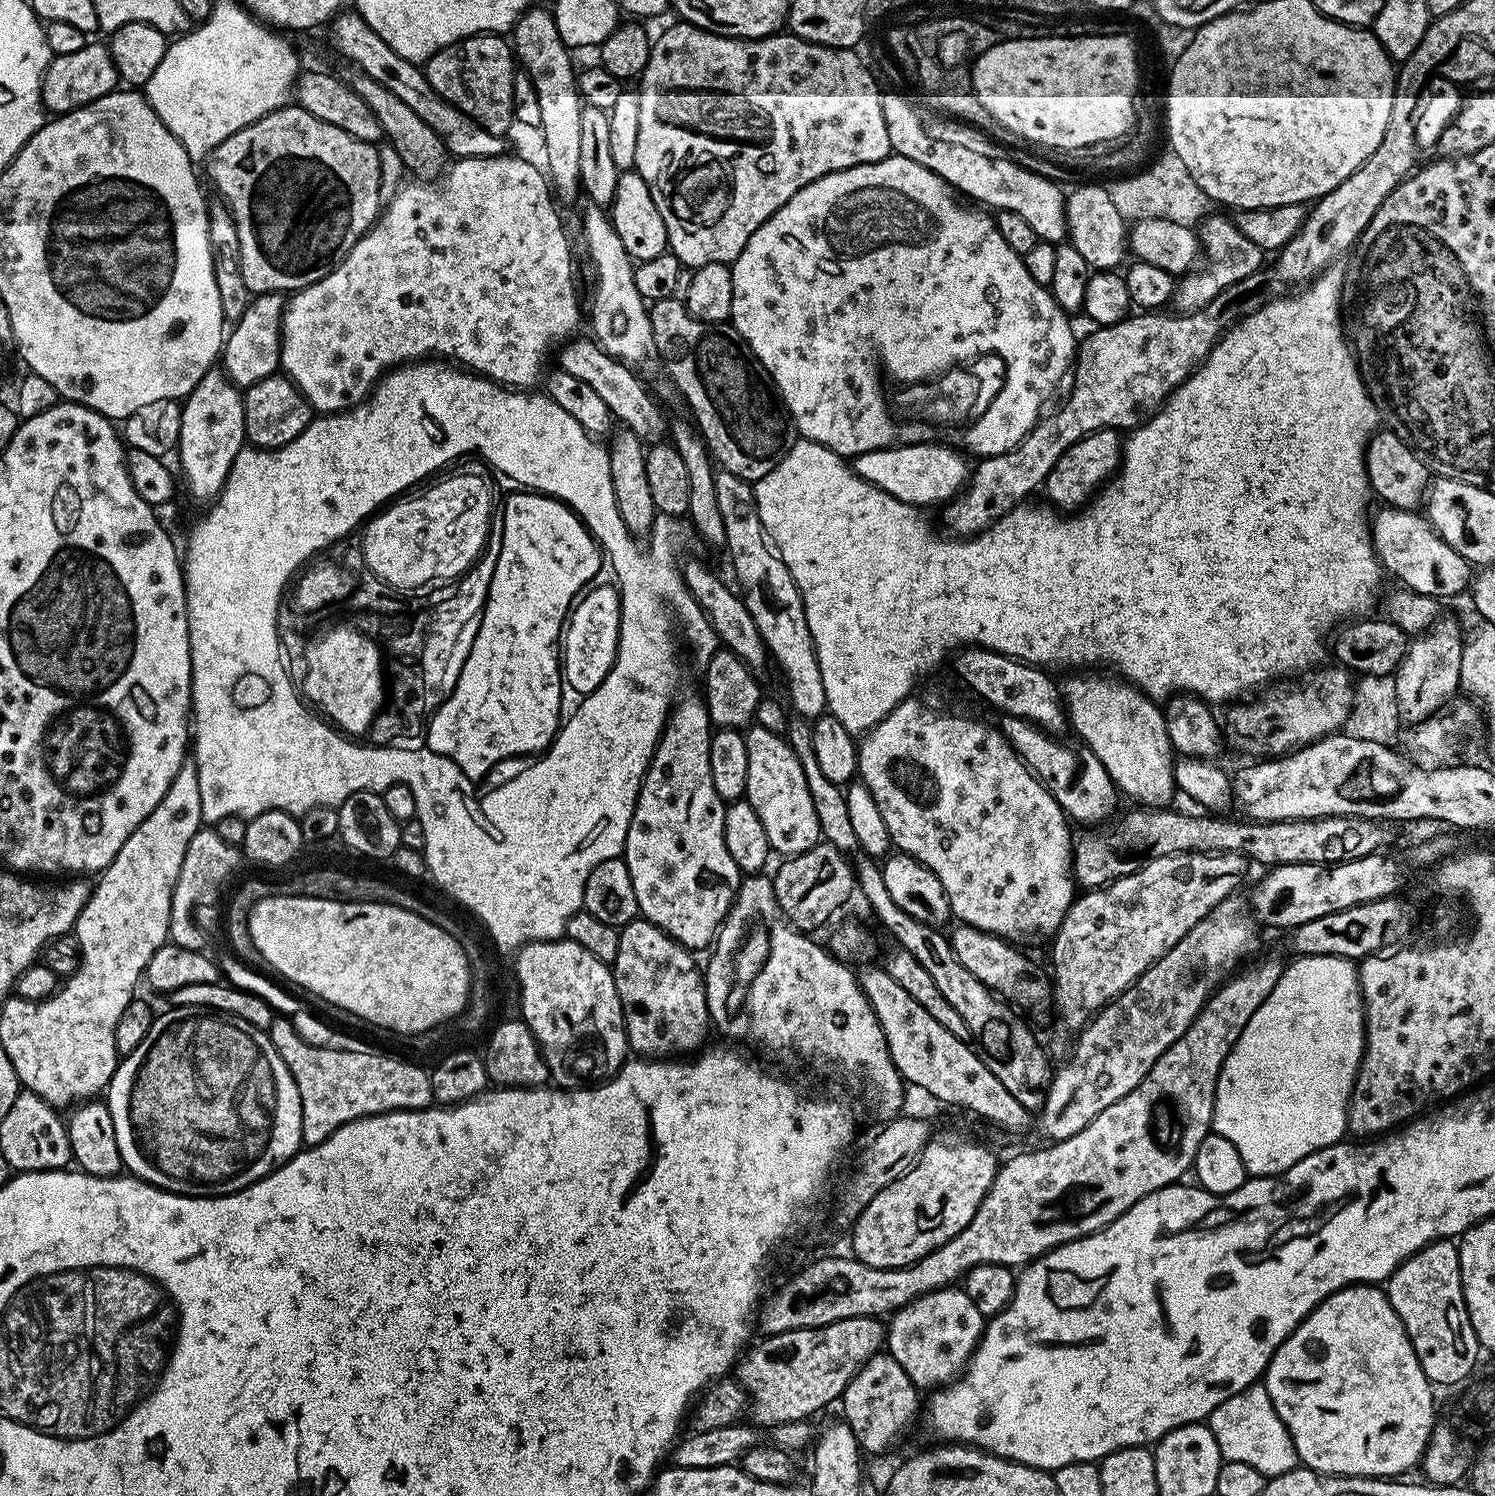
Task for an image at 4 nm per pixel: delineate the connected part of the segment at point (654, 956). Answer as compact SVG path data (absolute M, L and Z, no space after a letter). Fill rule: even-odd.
M637 918L620 929L618 954L610 967L622 1002L628 1047L633 1053L644 1058L692 1054L707 1038L710 1017L704 977L701 969L696 969L692 956L695 955L689 949L683 948L674 937L649 920Z

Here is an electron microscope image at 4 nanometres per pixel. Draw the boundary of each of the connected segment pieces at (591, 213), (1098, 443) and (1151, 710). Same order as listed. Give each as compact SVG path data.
M588 206L584 221L580 224L584 235L584 248L592 263L592 276L596 285L592 288L592 332L597 344L614 357L623 358L629 365L637 366L647 356L656 356L654 334L648 317L649 305L634 286L634 261L626 254L622 238L614 230L605 209Z
M1103 428L1084 436L1058 458L1054 470L1044 479L1042 492L1057 509L1072 514L1085 507L1092 497L1116 475L1122 463L1122 436L1115 428Z
M1092 670L1087 674L1072 674L1062 684L1062 696L1066 701L1066 711L1071 731L1077 732L1084 739L1083 747L1092 752L1110 774L1117 789L1136 799L1135 803L1150 808L1162 808L1171 805L1172 795L1177 795L1176 769L1174 751L1167 733L1165 709L1157 701L1150 699L1135 684L1116 674L1099 676L1099 671Z

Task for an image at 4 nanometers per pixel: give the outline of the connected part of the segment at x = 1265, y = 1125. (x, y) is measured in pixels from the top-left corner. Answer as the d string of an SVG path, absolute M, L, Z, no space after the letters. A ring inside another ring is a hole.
M1296 956L1296 957L1295 957L1295 959L1293 959L1293 961L1294 961L1294 962L1293 962L1293 964L1292 964L1292 965L1291 965L1291 964L1290 964L1290 963L1289 963L1289 964L1288 964L1288 965L1287 965L1287 967L1285 967L1285 969L1284 969L1284 972L1283 972L1283 973L1282 973L1282 974L1281 974L1281 977L1280 977L1280 979L1278 979L1278 984L1277 984L1277 985L1276 985L1276 986L1274 986L1274 990L1271 990L1271 991L1270 991L1270 996L1269 996L1269 997L1268 997L1268 998L1266 998L1266 1002L1262 1002L1262 1006L1258 1006L1258 1010L1254 1010L1254 1018L1250 1018L1250 1022L1246 1022L1246 1030L1242 1030L1242 1034L1241 1034L1241 1035L1240 1035L1240 1037L1239 1037L1239 1038L1238 1038L1238 1042L1234 1042L1234 1046L1233 1046L1233 1047L1232 1047L1232 1049L1231 1049L1231 1050L1230 1050L1230 1054L1229 1054L1229 1055L1228 1055L1228 1057L1227 1057L1227 1058L1226 1058L1226 1062L1225 1062L1225 1063L1224 1063L1224 1065L1223 1065L1223 1066L1222 1066L1222 1070L1221 1070L1221 1071L1220 1071L1220 1077L1218 1077L1218 1079L1217 1079L1217 1080L1216 1080L1216 1101L1215 1101L1215 1102L1214 1102L1214 1110L1213 1110L1213 1111L1212 1111L1212 1126L1211 1126L1211 1131L1212 1131L1212 1132L1213 1132L1213 1133L1215 1133L1215 1135L1218 1135L1218 1136L1221 1136L1221 1137L1222 1137L1222 1138L1226 1138L1226 1142L1234 1142L1234 1150L1238 1150L1238 1154L1239 1154L1239 1155L1240 1155L1240 1156L1241 1156L1241 1157L1242 1157L1242 1162L1243 1162L1243 1163L1244 1163L1244 1165L1245 1165L1245 1166L1246 1166L1246 1170L1247 1170L1247 1171L1248 1171L1248 1174L1249 1174L1249 1177L1254 1177L1254 1176L1278 1176L1278 1175L1280 1175L1280 1173L1282 1173L1282 1172L1285 1172L1285 1171L1286 1171L1286 1170L1290 1170L1290 1166L1294 1166L1294 1165L1295 1165L1295 1164L1296 1164L1296 1163L1298 1163L1298 1162L1299 1162L1299 1160L1301 1160L1301 1159L1302 1159L1302 1158L1306 1158L1306 1157L1307 1157L1307 1156L1309 1156L1309 1155L1310 1155L1310 1154L1314 1154L1314 1153L1315 1153L1315 1152L1316 1152L1316 1151L1318 1151L1318 1150L1319 1150L1319 1149L1320 1149L1320 1148L1325 1148L1325 1147L1326 1147L1326 1146L1330 1146L1330 1145L1331 1145L1331 1144L1334 1144L1334 1143L1337 1143L1337 1141L1339 1141L1339 1140L1340 1140L1340 1139L1341 1139L1341 1136L1340 1136L1340 1128L1341 1128L1341 1132L1342 1132L1342 1130L1344 1130L1344 1129L1347 1129L1347 1126L1348 1126L1348 1101L1349 1101L1349 1100L1351 1100L1351 1099L1352 1099L1352 1088L1353 1088L1353 1086L1354 1086L1354 1085L1356 1085L1356 1075L1357 1075L1357 1074L1358 1074L1358 1070L1359 1070L1359 1069L1360 1069L1360 1060L1361 1060L1361 1059L1362 1059L1362 1058L1363 1058L1363 1056L1364 1056L1364 1001L1363 1001L1363 1000L1361 1000L1361 998L1360 998L1360 980L1359 980L1359 977L1358 977L1358 968L1357 968L1357 965L1356 965L1356 964L1355 964L1355 963L1353 963L1353 961L1350 961L1350 960L1347 960L1347 959L1346 959L1346 958L1345 958L1345 957L1344 957L1344 956Z

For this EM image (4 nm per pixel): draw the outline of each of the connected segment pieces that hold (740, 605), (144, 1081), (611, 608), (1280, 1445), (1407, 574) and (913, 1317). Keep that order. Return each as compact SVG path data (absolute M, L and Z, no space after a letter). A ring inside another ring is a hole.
M686 560L682 564L684 585L696 599L696 605L704 611L708 625L716 632L717 641L727 651L734 653L757 678L764 678L768 672L768 664L770 668L768 648L762 634L758 634L758 626L754 626L754 618L750 618L750 610L746 610L743 599L735 591L732 593L702 561Z
M187 1006L169 1007L169 1012L164 1012L155 1017L150 1026L150 1034L146 1034L146 1038L142 1038L138 1050L134 1050L131 1054L123 1057L117 1063L116 1072L112 1076L106 1089L106 1103L110 1110L110 1118L114 1118L114 1138L118 1142L118 1150L120 1151L121 1165L137 1180L144 1180L148 1184L153 1184L155 1188L161 1188L167 1192L173 1192L179 1196L229 1196L238 1190L242 1190L246 1186L250 1186L254 1182L258 1182L264 1176L268 1176L276 1168L281 1168L290 1157L296 1155L302 1148L302 1102L298 1094L298 1086L294 1082L294 1078L290 1074L290 1070L286 1066L286 1062L282 1062L282 1058L278 1054L278 1050L274 1050L272 1039L269 1038L267 1032L258 1030L254 1026L250 1026L250 1022L242 1022L242 1018L231 1016L225 1012L216 1012L213 1008L189 1008Z
M616 560L600 562L604 566L600 578L596 578L586 592L606 592L606 594L580 594L576 604L572 606L572 670L576 688L590 690L594 688L602 676L610 674L612 669L612 652L618 656L620 652L620 614L624 608L624 584L620 584L620 571L616 568Z
M1263 1383L1251 1384L1246 1390L1234 1394L1234 1398L1226 1398L1222 1406L1210 1413L1206 1426L1214 1434L1214 1442L1218 1442L1224 1460L1246 1462L1246 1466L1254 1466L1254 1470L1266 1478L1281 1476L1297 1467L1294 1442L1282 1418L1278 1418L1278 1410L1274 1410L1274 1402L1270 1402L1270 1394Z
M1381 507L1381 512L1371 517L1372 544L1385 573L1397 576L1409 592L1423 596L1456 596L1469 587L1474 572L1462 558L1432 529L1432 525L1419 511L1394 507Z
M963 1287L939 1288L914 1298L914 1302L892 1313L886 1324L886 1352L896 1359L898 1366L902 1366L902 1370L906 1370L910 1382L914 1382L917 1389L942 1388L946 1384L951 1384L968 1365L968 1359L974 1354L980 1337L984 1334L985 1323L986 1318L982 1310L974 1306L974 1298L970 1298L970 1294L966 1294Z

